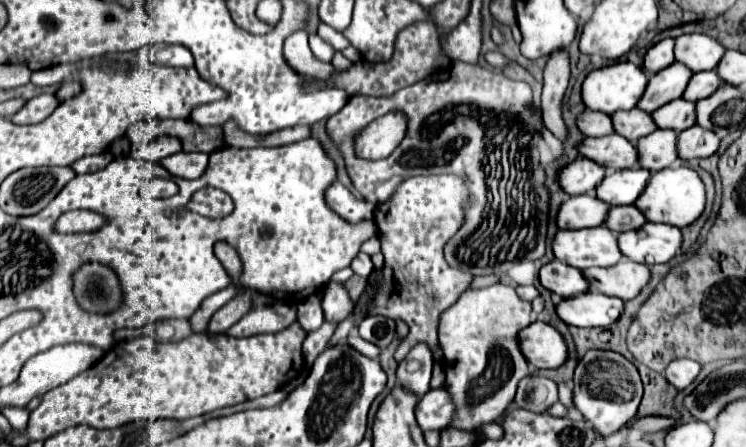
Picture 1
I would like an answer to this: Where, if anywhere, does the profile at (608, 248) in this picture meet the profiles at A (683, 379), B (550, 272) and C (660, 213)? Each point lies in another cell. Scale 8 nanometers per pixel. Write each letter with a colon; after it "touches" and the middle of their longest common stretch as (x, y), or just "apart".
A: apart
B: touches (568, 264)
C: apart

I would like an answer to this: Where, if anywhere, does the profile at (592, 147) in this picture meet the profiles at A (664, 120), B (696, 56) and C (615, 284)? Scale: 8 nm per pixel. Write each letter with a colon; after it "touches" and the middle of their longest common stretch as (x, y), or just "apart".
A: apart
B: apart
C: apart

